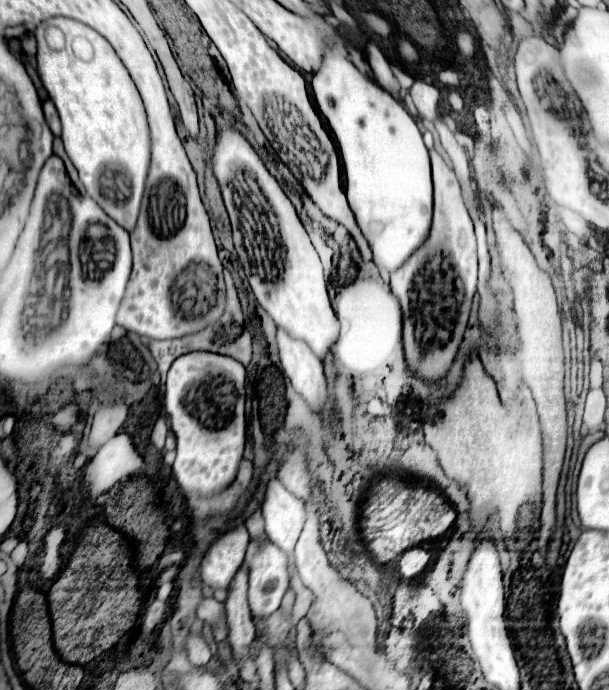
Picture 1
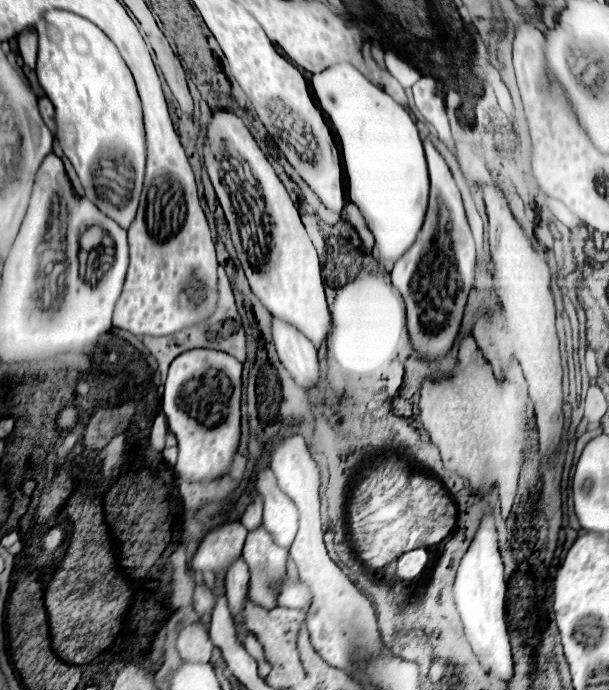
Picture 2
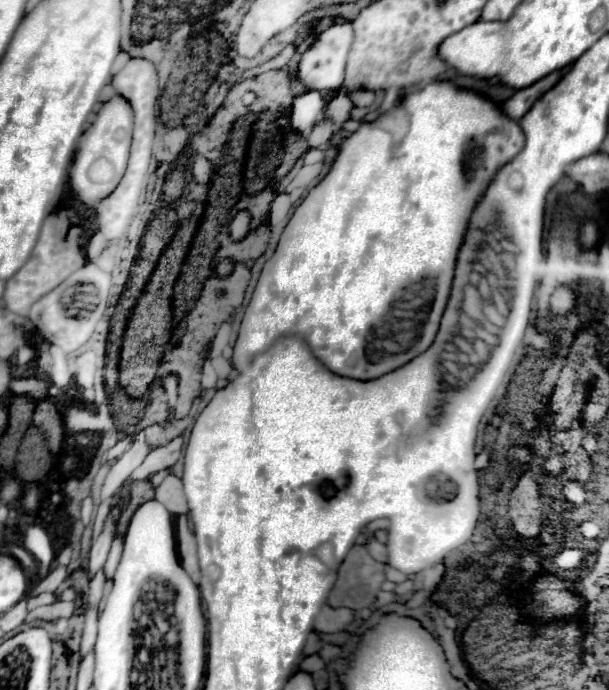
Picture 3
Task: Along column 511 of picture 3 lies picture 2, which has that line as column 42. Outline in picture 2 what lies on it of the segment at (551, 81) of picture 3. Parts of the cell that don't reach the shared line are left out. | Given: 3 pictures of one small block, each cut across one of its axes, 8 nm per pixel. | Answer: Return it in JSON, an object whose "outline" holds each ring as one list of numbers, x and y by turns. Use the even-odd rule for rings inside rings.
{"outline":[[40,98,40,100,38,100,38,104,40,104,40,114,42,114,42,118,44,118,46,126,48,126,52,132,56,132,56,122,54,122,54,106,52,106,52,102,50,102,48,98]]}

